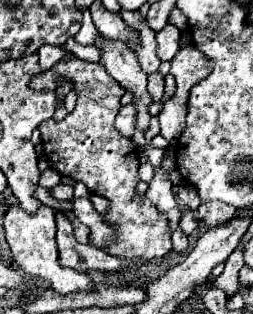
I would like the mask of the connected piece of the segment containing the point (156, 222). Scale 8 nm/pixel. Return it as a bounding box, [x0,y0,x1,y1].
[33,53,171,263]

